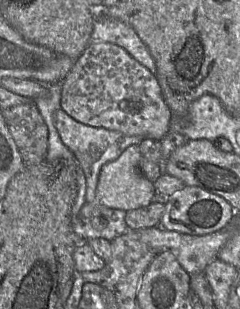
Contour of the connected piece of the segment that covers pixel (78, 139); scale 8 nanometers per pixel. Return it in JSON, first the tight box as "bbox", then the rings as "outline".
{"bbox":[54,108,144,210],"outline":[[[62,108],[54,116],[55,127],[62,142],[72,151],[86,179],[86,202],[93,205],[93,210],[99,206],[107,210],[96,199],[96,189],[101,168],[106,163],[116,160],[129,146],[138,145],[144,138],[127,136],[119,131],[102,127],[93,127],[80,123],[70,117]]]}

